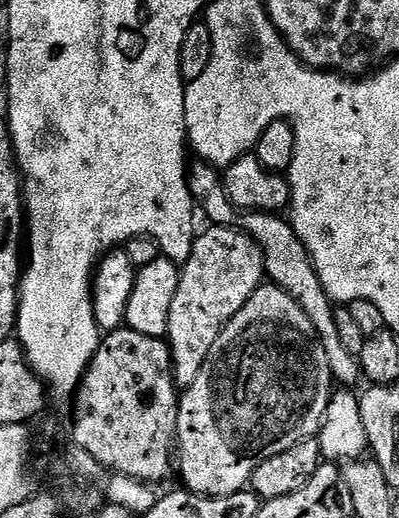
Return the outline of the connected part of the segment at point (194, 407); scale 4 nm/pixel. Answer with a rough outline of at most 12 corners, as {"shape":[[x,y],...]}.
{"shape":[[261,285],[182,392],[177,475],[232,495],[318,436],[305,309]]}

